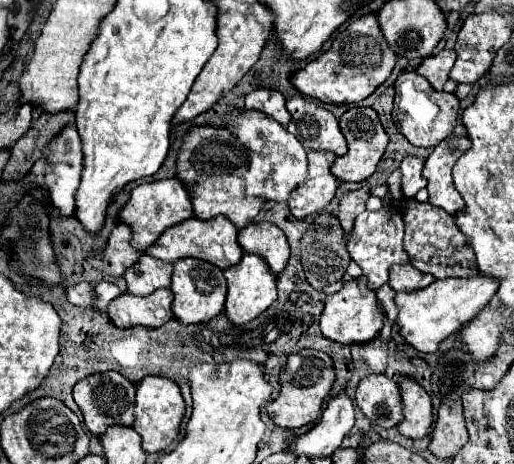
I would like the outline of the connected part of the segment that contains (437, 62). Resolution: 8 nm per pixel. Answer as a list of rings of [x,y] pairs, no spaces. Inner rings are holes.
[[[444,49],[444,51],[440,51],[432,57],[426,57],[416,71],[422,73],[432,83],[432,87],[436,91],[442,91],[444,83],[448,81],[448,75],[450,75],[450,69],[452,69],[454,61],[456,61],[456,51]]]

